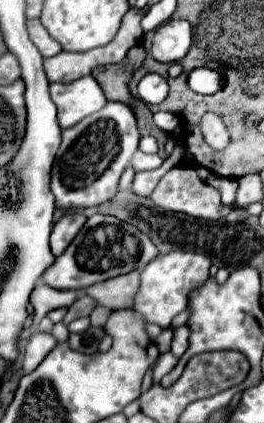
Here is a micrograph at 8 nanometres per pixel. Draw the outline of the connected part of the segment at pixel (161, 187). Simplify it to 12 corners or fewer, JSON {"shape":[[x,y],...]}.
{"shape":[[174,166],[152,202],[194,218],[224,218],[220,192],[198,180],[194,166]]}

